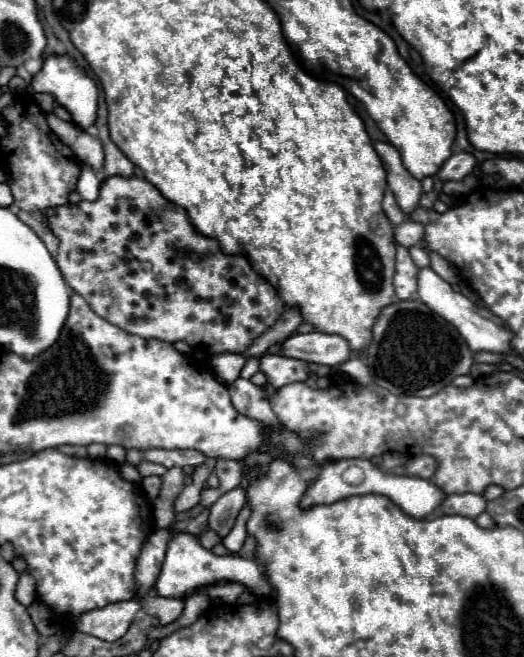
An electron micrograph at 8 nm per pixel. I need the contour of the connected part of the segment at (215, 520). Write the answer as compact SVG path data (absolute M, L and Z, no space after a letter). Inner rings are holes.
M238 486L226 494L220 496L220 500L210 508L210 516L208 516L208 526L220 536L224 538L234 522L236 522L236 516L240 512L240 508L246 504L246 488L244 486Z

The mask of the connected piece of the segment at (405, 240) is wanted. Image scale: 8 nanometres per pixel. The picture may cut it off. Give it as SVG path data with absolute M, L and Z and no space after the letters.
M402 222L396 230L394 230L394 238L396 238L396 244L404 246L404 248L412 248L416 244L420 244L422 240L422 232L424 232L424 226L422 224L416 224L416 222Z

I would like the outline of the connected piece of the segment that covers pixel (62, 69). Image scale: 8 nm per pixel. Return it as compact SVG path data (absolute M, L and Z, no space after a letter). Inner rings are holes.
M68 54L46 56L42 62L42 70L30 82L30 88L34 92L52 94L56 98L56 102L72 114L72 122L76 124L76 128L86 130L90 124L96 122L96 98L98 98L96 82L84 74L84 70L76 64L76 60L72 56L68 56Z

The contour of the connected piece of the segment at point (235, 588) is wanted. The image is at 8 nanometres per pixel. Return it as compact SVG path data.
M216 582L216 584L206 586L206 594L210 598L222 598L226 602L234 602L242 592L252 592L252 590L238 582Z

